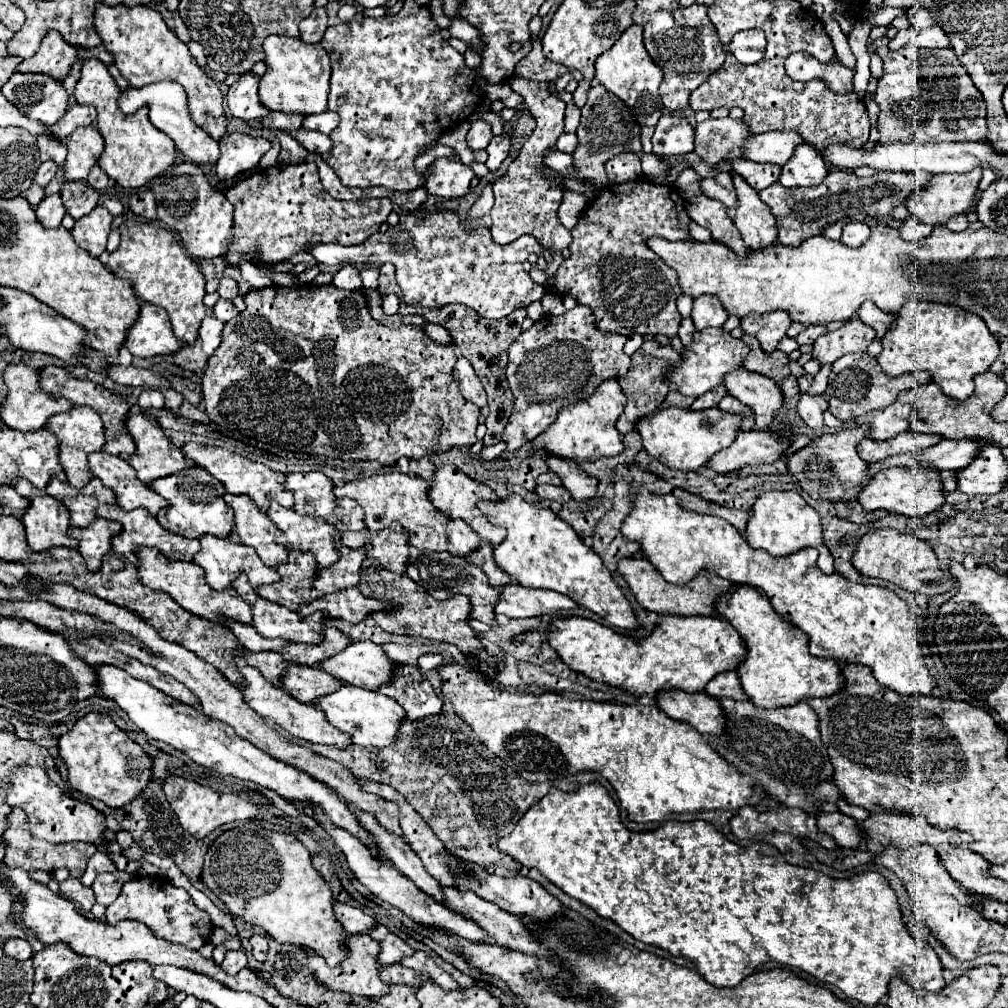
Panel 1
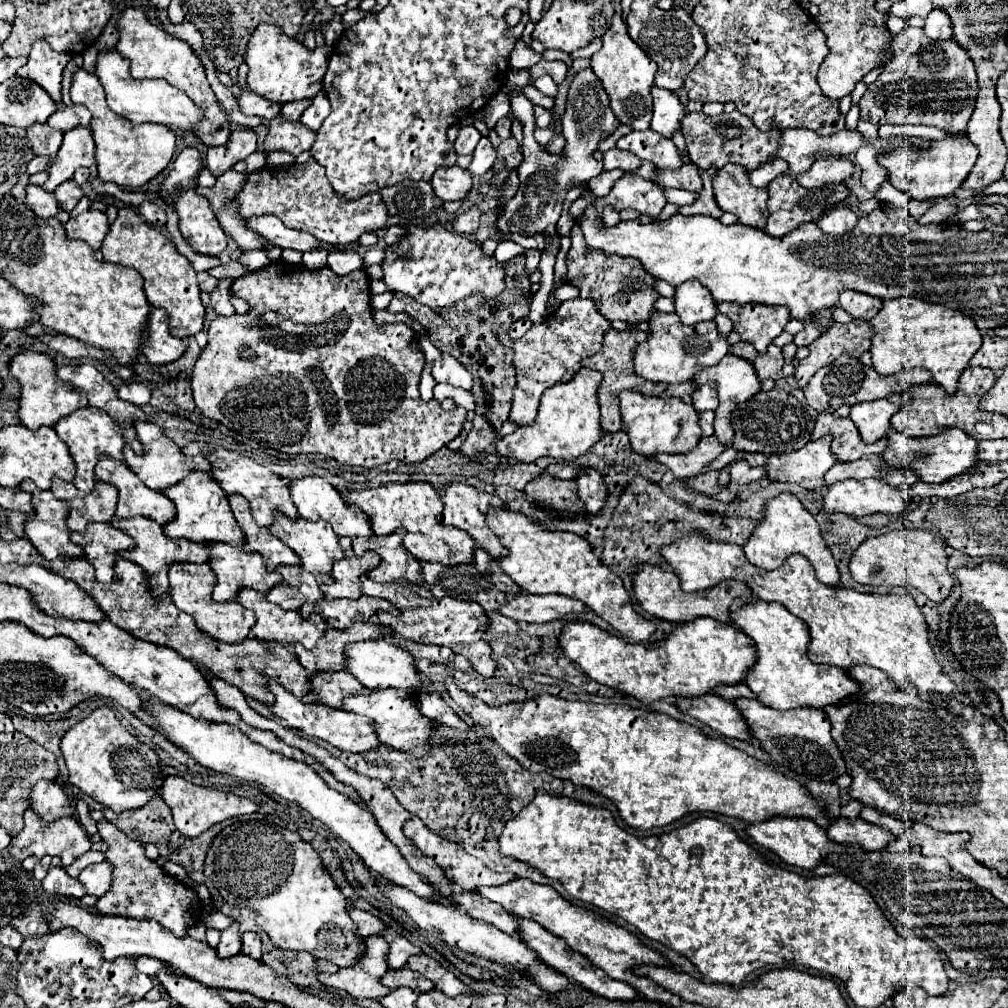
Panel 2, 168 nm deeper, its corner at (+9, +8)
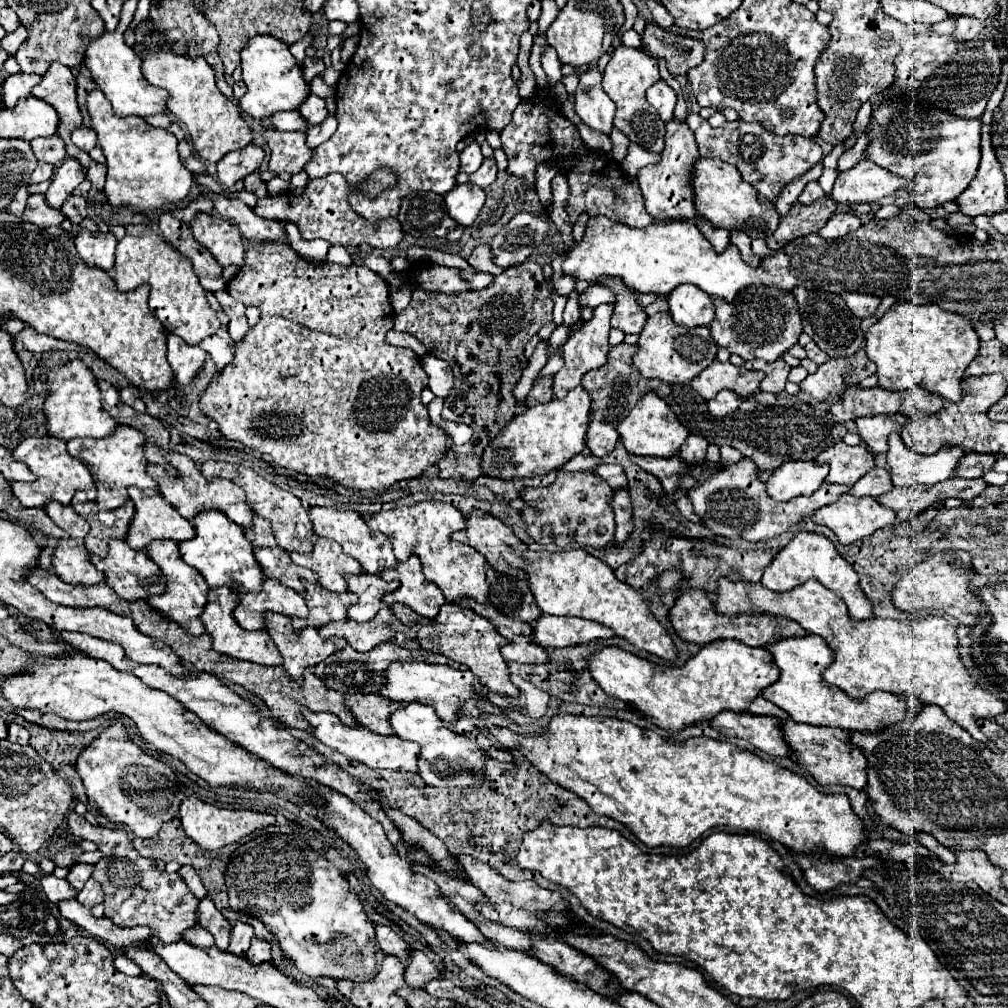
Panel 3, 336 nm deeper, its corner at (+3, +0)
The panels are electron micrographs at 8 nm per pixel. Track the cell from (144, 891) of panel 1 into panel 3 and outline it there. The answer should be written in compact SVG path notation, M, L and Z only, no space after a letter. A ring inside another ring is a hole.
M72 812L68 814L68 830L76 838L96 842L104 858L96 864L92 878L96 878L104 888L104 916L116 926L148 926L154 936L164 944L182 940L182 932L196 926L198 898L188 890L178 874L168 874L162 860L144 858L132 846L130 836L122 828L96 828L84 816Z

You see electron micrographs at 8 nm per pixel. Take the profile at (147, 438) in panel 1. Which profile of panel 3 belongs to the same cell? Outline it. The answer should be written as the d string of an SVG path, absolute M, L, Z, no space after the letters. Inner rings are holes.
M166 452L164 454L166 460L176 468L178 476L176 478L166 478L166 480L158 480L158 492L162 494L162 498L166 498L168 504L172 504L186 520L190 520L192 516L196 516L202 510L222 510L232 522L236 522L238 526L250 526L252 524L252 510L246 506L246 494L240 486L236 486L230 480L222 480L218 478L218 482L208 482L194 460L190 460L188 456L180 454L180 452ZM218 484L218 490L212 490L210 486Z

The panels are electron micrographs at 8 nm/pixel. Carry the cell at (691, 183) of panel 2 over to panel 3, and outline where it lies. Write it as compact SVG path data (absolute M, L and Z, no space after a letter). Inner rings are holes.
M668 122L664 136L662 160L652 166L644 166L638 170L636 180L644 196L644 206L654 218L672 218L672 216L694 216L694 188L690 186L690 176L694 170L694 162L700 158L694 134L686 126L686 122Z

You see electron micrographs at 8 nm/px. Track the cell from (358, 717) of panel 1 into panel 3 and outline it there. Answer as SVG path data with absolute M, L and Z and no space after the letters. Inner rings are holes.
M410 702L410 704L402 704L394 714L390 714L390 726L394 730L394 734L398 734L400 738L404 740L412 740L412 742L418 742L420 744L420 756L418 756L418 772L422 776L422 780L426 784L432 784L432 786L460 786L460 788L466 788L466 786L478 786L482 776L480 772L484 770L484 758L486 754L480 750L480 746L476 746L472 740L468 740L466 736L462 734L456 734L452 732L450 728L446 728L442 724L442 720L436 716L434 708L432 706L426 706L426 704L420 704L420 702Z

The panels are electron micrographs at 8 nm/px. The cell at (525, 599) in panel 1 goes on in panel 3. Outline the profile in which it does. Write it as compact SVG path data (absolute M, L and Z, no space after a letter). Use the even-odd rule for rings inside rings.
M542 614L532 628L532 642L538 642L546 648L564 648L574 644L584 644L600 638L610 638L614 632L608 626L598 622L590 622L584 618L566 618L566 616L552 616Z

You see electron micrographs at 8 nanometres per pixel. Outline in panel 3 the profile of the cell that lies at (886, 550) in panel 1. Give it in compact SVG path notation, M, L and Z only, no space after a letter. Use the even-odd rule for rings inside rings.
M944 550L936 552L928 560L910 568L902 580L892 590L892 604L906 612L918 612L922 608L938 608L956 618L960 624L974 626L980 616L984 616L984 606L974 592L970 592L968 582L972 572L970 554L966 550Z

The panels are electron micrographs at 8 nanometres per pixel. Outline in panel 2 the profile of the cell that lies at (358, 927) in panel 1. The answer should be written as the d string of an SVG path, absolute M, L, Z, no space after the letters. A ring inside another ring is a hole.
M350 908L350 918L356 922L356 926L358 926L358 936L362 936L362 938L376 936L376 934L380 934L380 932L386 928L386 924L384 924L380 918L376 918L376 916L370 914L370 912L358 910L358 908Z

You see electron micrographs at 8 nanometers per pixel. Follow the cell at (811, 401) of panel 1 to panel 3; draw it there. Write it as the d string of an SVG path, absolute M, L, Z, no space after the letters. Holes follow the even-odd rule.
M838 442L826 452L818 454L816 462L826 462L830 466L830 474L826 476L826 482L848 484L848 486L856 484L860 476L864 476L876 466L874 456L866 450L864 444L848 446L844 442Z

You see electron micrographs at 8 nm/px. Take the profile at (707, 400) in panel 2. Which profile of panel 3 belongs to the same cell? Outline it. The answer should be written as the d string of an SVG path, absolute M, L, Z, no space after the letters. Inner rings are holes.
M722 390L722 392L716 394L716 398L708 400L708 412L710 412L712 416L716 416L716 418L722 418L722 416L738 410L738 406L742 404L742 400L744 400L744 398L736 396L734 392Z

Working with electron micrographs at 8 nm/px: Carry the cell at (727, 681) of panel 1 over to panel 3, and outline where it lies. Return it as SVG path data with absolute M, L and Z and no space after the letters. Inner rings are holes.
M762 696L754 698L754 702L750 702L748 712L750 712L750 714L760 714L760 716L778 716L778 718L786 718L786 714L784 714L778 706L774 706L772 702L764 700Z

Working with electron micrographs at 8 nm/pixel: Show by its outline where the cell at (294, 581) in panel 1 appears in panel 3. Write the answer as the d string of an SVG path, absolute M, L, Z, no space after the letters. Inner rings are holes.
M304 582L306 588L306 604L308 604L308 618L290 618L294 630L302 630L306 626L320 628L334 620L346 620L346 606L354 604L358 598L352 592L336 594L330 592L314 582Z

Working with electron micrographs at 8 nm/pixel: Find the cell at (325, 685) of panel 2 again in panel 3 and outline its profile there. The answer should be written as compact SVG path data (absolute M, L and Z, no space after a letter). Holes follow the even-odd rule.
M346 694L346 706L358 724L376 734L394 734L388 724L388 714L398 710L402 704L378 694Z

